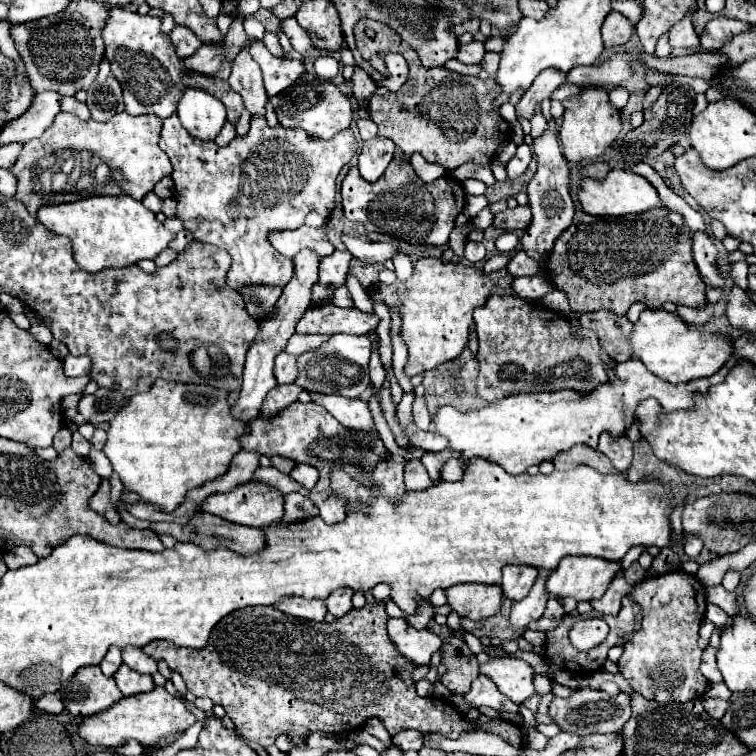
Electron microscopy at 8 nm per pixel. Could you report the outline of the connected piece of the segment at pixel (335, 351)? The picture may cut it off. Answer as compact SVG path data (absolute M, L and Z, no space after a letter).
M334 334L322 348L306 352L298 356L298 380L302 388L308 392L320 394L340 394L346 398L358 398L370 384L368 378L368 360L372 354L374 342L366 334L350 336L350 334Z

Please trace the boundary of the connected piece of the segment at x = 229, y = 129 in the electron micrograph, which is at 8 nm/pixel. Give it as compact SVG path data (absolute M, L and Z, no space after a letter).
M226 122L224 128L222 128L222 132L214 138L214 142L216 142L218 146L226 146L234 136L236 136L236 126L234 126L232 122Z

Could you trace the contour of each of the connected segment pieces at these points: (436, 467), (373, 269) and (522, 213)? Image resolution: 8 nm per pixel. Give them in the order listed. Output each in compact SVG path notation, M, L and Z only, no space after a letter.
M446 448L445 451L442 452L426 452L420 461L426 468L430 478L432 480L439 480L441 479L440 471L443 464L452 456L459 459L460 453L451 448Z
M356 258L350 260L350 268L348 274L358 278L364 290L372 290L378 286L378 274L384 270L384 264L364 264Z
M526 204L526 206L516 206L514 210L504 210L496 214L492 226L500 230L526 230L530 222L532 222L532 210Z

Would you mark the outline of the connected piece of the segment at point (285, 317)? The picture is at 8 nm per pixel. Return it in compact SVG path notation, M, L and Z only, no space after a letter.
M302 250L292 258L292 262L294 262L294 276L284 286L284 292L280 296L280 304L276 306L276 312L268 320L264 320L264 324L260 324L260 332L246 354L246 368L244 368L244 382L242 382L240 398L238 398L236 406L232 408L232 416L236 416L238 420L250 422L260 416L260 408L262 408L266 394L276 386L276 378L272 372L274 358L276 358L276 354L280 354L284 350L288 338L294 334L296 322L300 320L300 316L304 316L304 312L308 310L308 306L312 302L312 288L318 284L320 256L314 250Z

